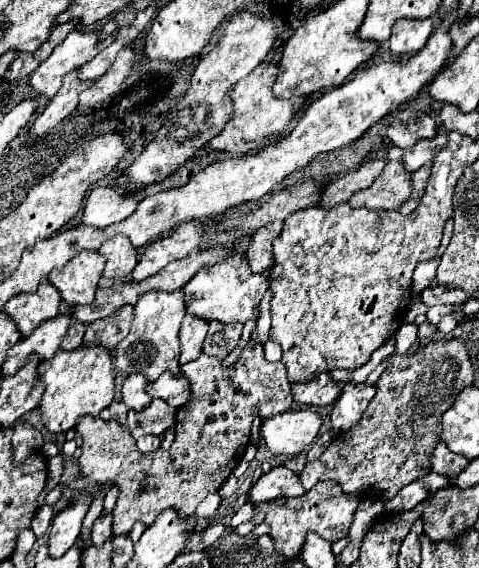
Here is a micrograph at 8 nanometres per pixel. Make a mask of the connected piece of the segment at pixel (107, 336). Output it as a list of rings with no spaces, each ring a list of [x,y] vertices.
[[[125,306],[125,308],[117,310],[113,316],[107,316],[103,320],[89,324],[83,342],[87,346],[89,346],[89,342],[101,344],[113,352],[115,346],[129,334],[131,322],[133,322],[133,308]]]

